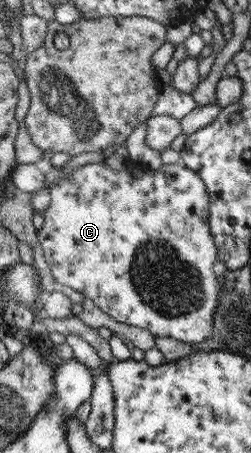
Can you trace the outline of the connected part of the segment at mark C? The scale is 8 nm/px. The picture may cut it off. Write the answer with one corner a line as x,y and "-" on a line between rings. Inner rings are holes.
105,162
88,164
71,169
67,175
61,177
59,183
49,190
51,195
50,205
43,212
43,228
37,231
39,245
43,249
46,263
50,267
52,277
62,285
68,285
72,289
79,290
86,298
94,301
94,304
109,317
119,323
126,323
144,330
152,336
170,337
180,342
202,343
212,335
212,319
218,306
218,294
220,294
220,283
214,273
214,263
216,263
216,246
212,241
210,233
208,205
211,205
210,191
207,184
195,171
186,167
183,163
162,164
160,170
147,170
137,162
130,162
130,167
125,167
120,171
113,171
105,165

